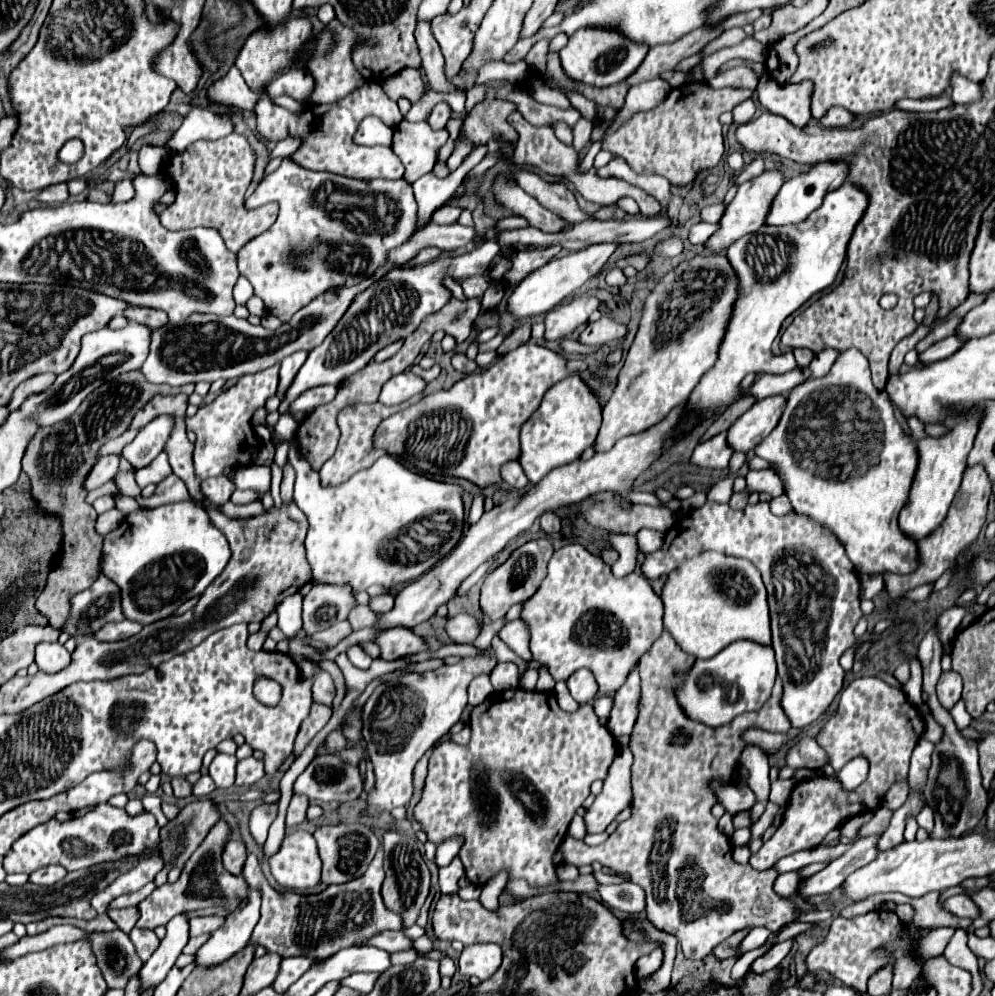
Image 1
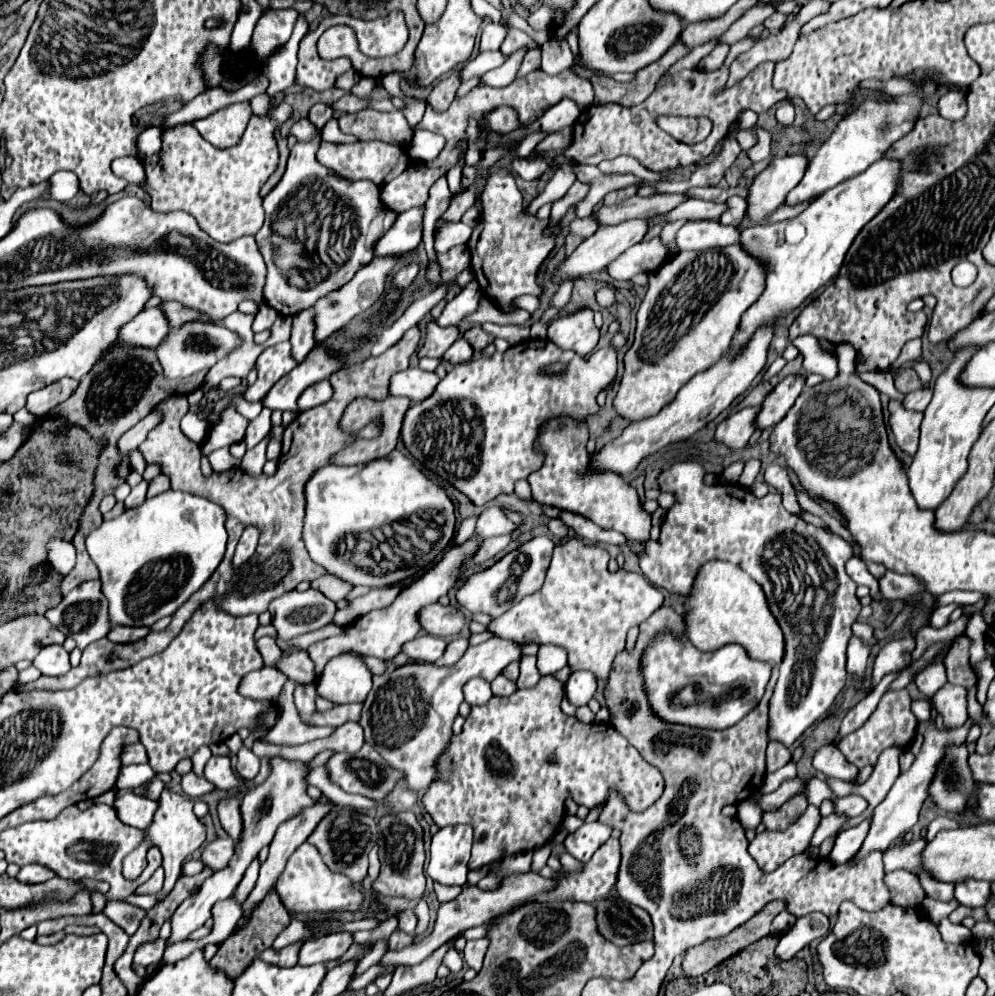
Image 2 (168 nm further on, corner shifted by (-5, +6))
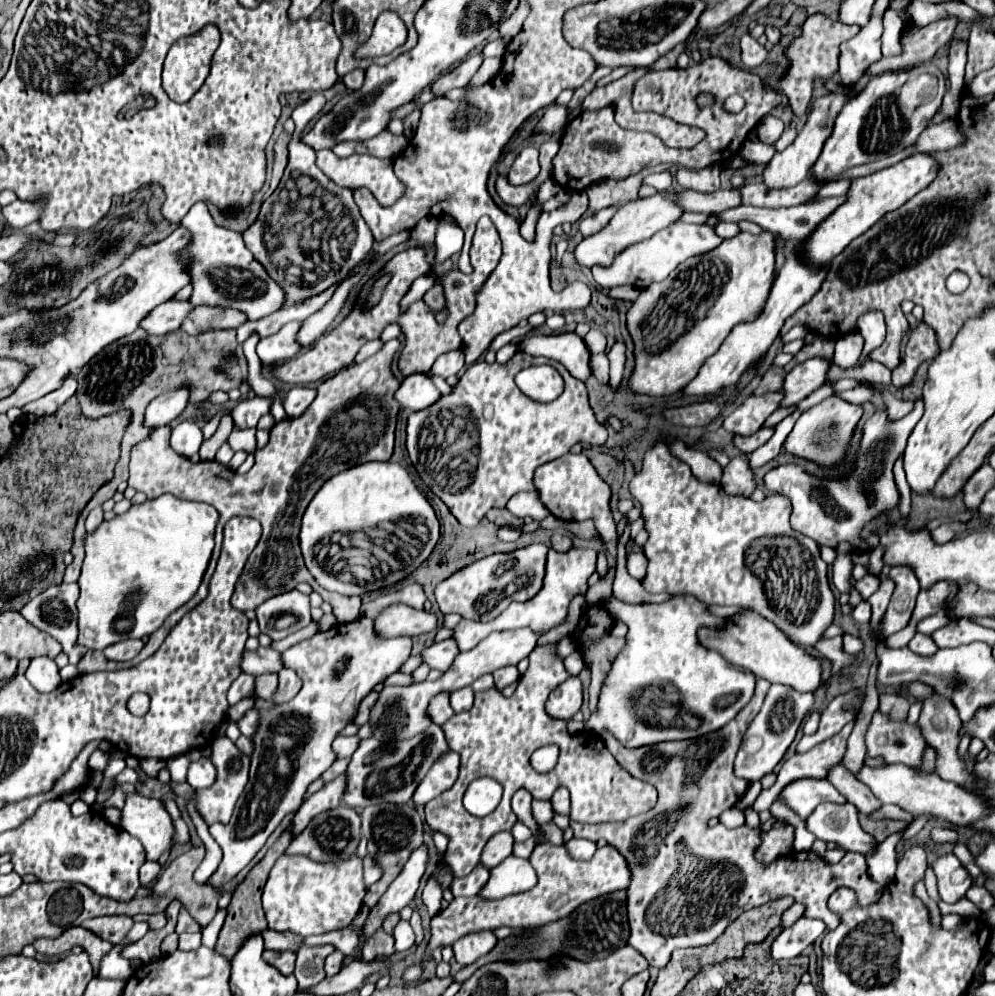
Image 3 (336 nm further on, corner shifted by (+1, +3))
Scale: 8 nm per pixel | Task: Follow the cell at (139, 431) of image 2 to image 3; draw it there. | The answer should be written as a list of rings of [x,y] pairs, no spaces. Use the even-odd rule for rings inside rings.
[[[189,385],[163,393],[157,399],[153,399],[153,403],[149,403],[145,411],[145,423],[149,423],[149,427],[167,425],[169,421],[173,421],[183,413],[187,403],[189,403]]]

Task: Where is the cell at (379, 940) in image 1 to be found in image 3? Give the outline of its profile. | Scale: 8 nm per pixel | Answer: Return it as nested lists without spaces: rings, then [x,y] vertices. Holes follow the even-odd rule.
[[[333,951],[327,959],[325,959],[325,971],[327,975],[337,975],[345,965],[345,955],[339,951]]]

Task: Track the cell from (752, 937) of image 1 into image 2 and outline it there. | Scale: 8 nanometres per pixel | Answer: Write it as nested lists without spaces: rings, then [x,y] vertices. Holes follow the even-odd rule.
[[[783,910],[781,914],[777,914],[777,916],[773,918],[773,922],[771,922],[771,934],[773,934],[773,936],[783,934],[785,930],[789,930],[789,928],[795,924],[795,920],[797,920],[797,918],[793,918],[791,912]]]

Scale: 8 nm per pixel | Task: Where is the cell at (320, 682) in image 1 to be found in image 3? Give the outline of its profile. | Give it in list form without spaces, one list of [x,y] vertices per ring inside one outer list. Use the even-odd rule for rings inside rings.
[[[259,647],[255,651],[245,649],[241,655],[241,673],[247,675],[263,675],[263,673],[277,673],[283,669],[281,655],[269,647]]]

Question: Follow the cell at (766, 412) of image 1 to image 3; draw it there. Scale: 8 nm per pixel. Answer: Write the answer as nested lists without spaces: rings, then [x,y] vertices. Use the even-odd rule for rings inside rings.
[[[813,357],[801,365],[795,365],[795,369],[785,377],[785,385],[783,385],[785,399],[781,407],[797,405],[815,389],[819,389],[827,381],[829,367],[831,367],[831,359],[827,357]]]

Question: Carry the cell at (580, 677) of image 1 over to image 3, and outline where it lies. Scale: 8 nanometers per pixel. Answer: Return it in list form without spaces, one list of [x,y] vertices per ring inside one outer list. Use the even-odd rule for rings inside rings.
[[[569,677],[567,681],[563,681],[561,685],[557,685],[547,703],[545,709],[553,719],[563,719],[569,721],[583,703],[583,693],[581,693],[581,679],[579,677]]]

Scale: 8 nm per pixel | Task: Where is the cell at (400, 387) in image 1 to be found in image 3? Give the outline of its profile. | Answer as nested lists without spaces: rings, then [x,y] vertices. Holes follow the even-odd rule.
[[[423,373],[405,377],[395,393],[395,399],[401,403],[401,407],[407,407],[411,411],[423,411],[425,407],[437,403],[439,397],[441,393],[433,385],[433,381]]]

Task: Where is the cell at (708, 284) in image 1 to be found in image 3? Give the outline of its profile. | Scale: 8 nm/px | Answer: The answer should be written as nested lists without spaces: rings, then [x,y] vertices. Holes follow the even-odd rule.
[[[769,231],[751,235],[739,233],[721,243],[721,247],[687,259],[661,283],[649,285],[633,301],[627,313],[627,329],[635,341],[635,371],[631,375],[631,387],[637,393],[647,393],[651,397],[671,395],[693,381],[711,355],[715,355],[729,335],[729,331],[739,323],[749,323],[757,319],[769,297],[775,279],[775,235]]]

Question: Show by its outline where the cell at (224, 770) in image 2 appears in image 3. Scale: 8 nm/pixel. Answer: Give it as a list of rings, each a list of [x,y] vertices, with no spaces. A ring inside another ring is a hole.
[[[199,759],[195,763],[189,765],[189,771],[187,771],[187,783],[193,787],[193,789],[205,789],[205,787],[211,787],[213,785],[213,779],[215,779],[217,771],[211,763],[211,759]]]

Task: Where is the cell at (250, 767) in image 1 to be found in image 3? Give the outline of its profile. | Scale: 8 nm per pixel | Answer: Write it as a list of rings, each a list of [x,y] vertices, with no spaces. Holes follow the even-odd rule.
[[[217,737],[211,745],[213,749],[213,755],[211,755],[211,761],[213,765],[217,767],[217,779],[211,787],[207,789],[201,789],[197,791],[197,811],[199,815],[203,817],[203,821],[207,825],[213,825],[213,823],[229,823],[231,815],[233,815],[233,807],[239,799],[239,795],[243,793],[245,785],[247,785],[247,775],[249,775],[249,757],[243,755],[231,739],[227,737]],[[211,807],[217,811],[217,813],[211,813]]]

